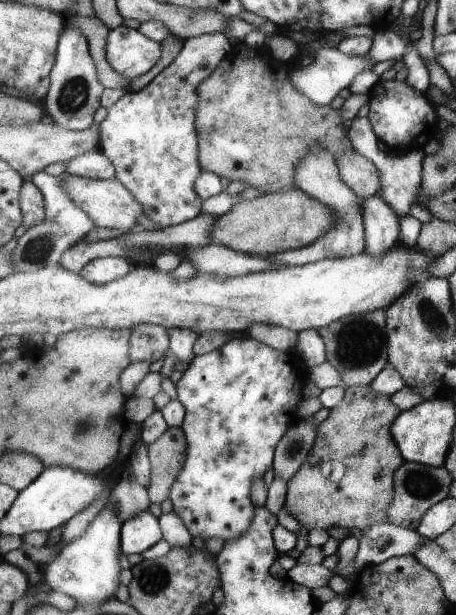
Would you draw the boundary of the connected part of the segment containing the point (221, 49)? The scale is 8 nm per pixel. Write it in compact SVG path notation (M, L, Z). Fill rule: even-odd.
M214 32L209 34L202 34L193 38L188 38L184 41L183 48L175 59L164 68L153 80L146 84L143 88L138 91L128 90L125 94L115 103L112 104L107 110L107 115L105 119L100 123L100 143L99 149L104 152L112 162L114 162L114 167L116 167L116 177L118 181L121 181L129 190L136 201L142 205L142 213L149 220L151 220L155 226L160 228L167 228L168 226L175 226L188 220L193 220L200 215L202 211L202 203L204 200L200 197L200 194L196 191L195 185L198 177L202 173L203 167L200 163L200 136L197 129L197 109L199 105L199 85L208 79L214 70L228 57L228 54L232 54L234 51L234 45L230 41L229 37L224 32Z

